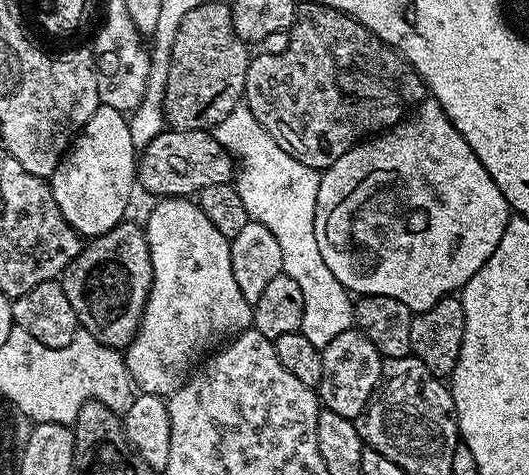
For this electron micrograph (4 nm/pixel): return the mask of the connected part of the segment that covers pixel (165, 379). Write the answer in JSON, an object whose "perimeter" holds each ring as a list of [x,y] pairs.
{"perimeter":[[[162,197],[156,204],[158,204],[158,206],[150,212],[149,219],[143,222],[145,239],[147,240],[149,251],[151,252],[151,268],[153,269],[149,299],[145,305],[145,311],[141,317],[137,334],[132,338],[128,346],[124,347],[123,357],[125,359],[125,366],[129,369],[130,379],[134,387],[136,387],[140,393],[154,394],[160,398],[168,399],[169,395],[174,394],[175,391],[188,380],[189,375],[193,373],[198,363],[200,363],[210,351],[220,347],[226,340],[232,339],[234,336],[242,334],[243,331],[252,327],[253,308],[249,301],[243,296],[243,292],[239,292],[239,284],[235,284],[235,272],[231,272],[230,239],[225,238],[223,232],[219,232],[219,228],[215,228],[215,224],[211,224],[211,220],[207,220],[207,216],[202,212],[200,205],[198,205],[196,201],[190,200],[188,197]]]}

